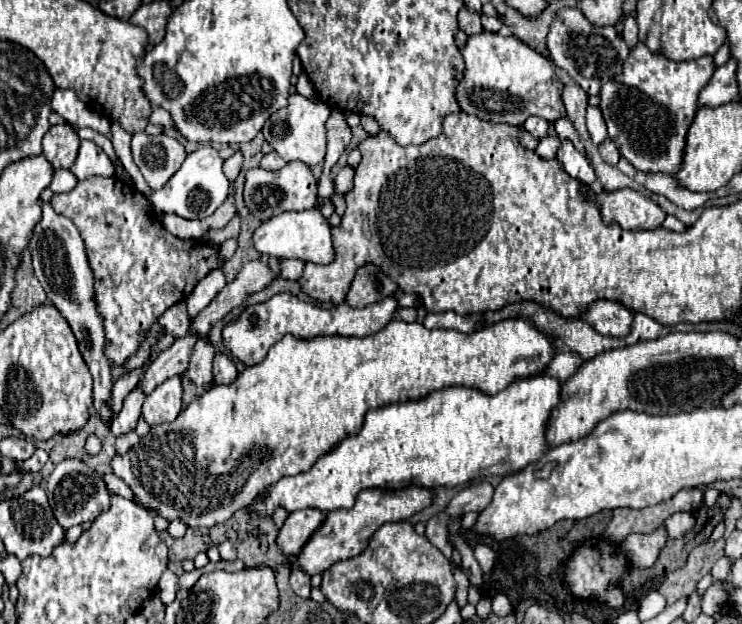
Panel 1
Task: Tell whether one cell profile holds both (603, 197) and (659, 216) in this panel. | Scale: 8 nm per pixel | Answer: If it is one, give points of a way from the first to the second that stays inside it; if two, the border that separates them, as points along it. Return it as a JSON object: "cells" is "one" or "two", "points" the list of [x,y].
{"cells":"one","points":[[621,199],[635,197]]}

